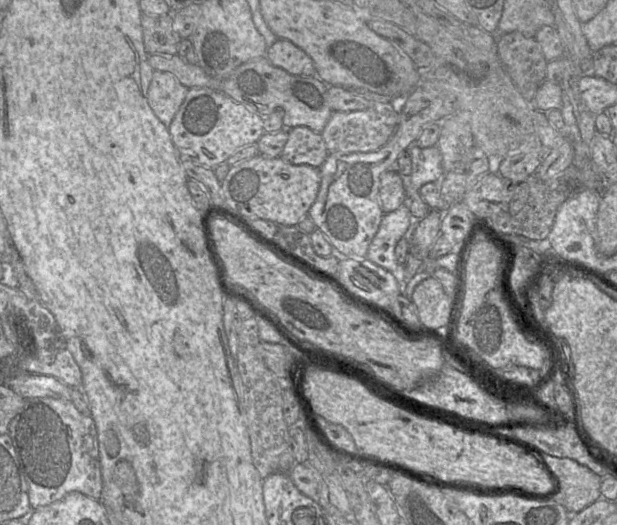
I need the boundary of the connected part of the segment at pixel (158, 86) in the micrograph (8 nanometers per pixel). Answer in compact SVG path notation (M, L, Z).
M154 70L147 97L156 117L168 128L182 105L189 88L171 73Z

